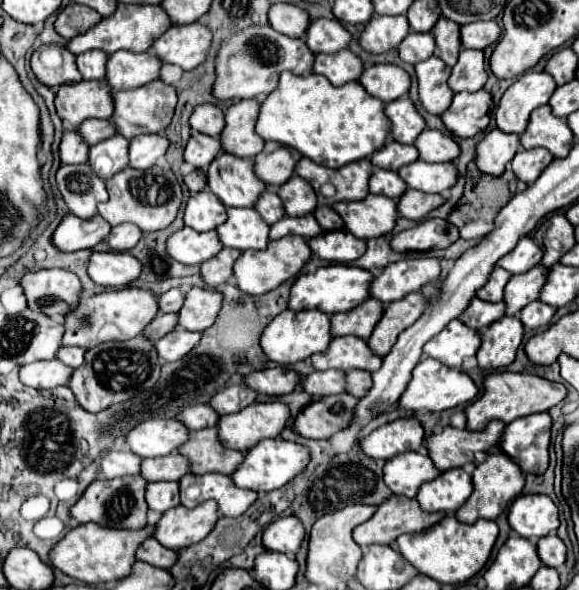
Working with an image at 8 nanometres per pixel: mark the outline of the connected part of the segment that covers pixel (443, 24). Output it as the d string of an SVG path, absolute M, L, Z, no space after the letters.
M441 17L437 21L437 25L433 27L433 37L435 37L435 43L437 43L437 49L439 49L439 57L449 65L453 67L457 63L457 57L459 57L459 51L461 51L461 35L459 35L459 25L453 23L451 19L445 19Z

